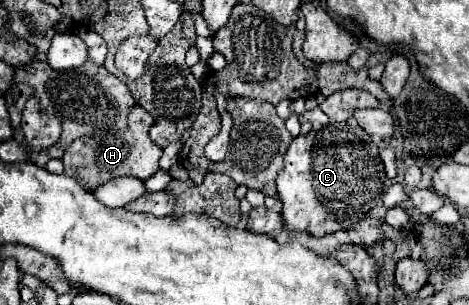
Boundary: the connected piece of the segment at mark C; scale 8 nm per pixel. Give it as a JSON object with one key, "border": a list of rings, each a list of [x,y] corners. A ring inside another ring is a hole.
{"border":[[[353,121],[329,123],[319,131],[299,135],[291,141],[283,169],[277,173],[277,191],[283,201],[283,221],[291,231],[307,231],[315,237],[325,237],[335,231],[347,231],[359,223],[385,193],[385,167],[371,137]]]}

